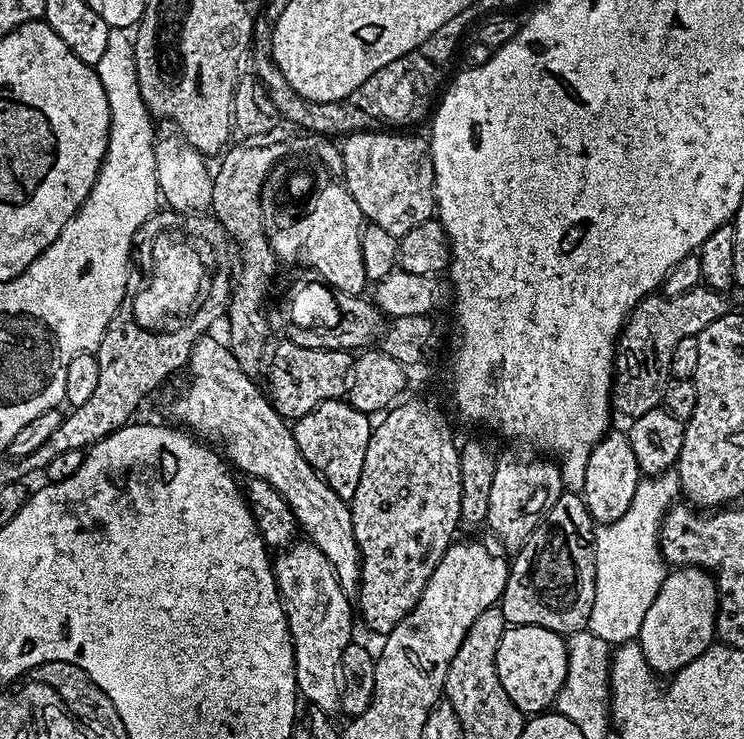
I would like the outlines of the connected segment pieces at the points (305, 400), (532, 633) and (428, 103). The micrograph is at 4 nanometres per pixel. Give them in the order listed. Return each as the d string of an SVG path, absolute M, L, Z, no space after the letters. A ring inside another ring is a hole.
M291 342L271 349L267 357L266 395L274 410L285 420L294 422L327 400L339 400L345 395L352 370L353 357L344 350L307 348Z
M533 624L505 627L502 642L498 642L496 669L502 690L510 694L510 702L525 714L539 714L551 709L556 696L566 682L568 641L561 633Z
M419 50L407 52L402 58L394 58L390 66L382 66L382 70L370 74L370 78L354 90L350 101L362 114L368 114L372 122L381 120L384 126L416 124L424 115L427 117L437 103L442 88L440 74L441 69L428 61Z

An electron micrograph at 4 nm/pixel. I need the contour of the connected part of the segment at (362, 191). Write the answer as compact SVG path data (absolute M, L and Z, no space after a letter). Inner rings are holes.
M365 130L345 135L342 140L345 172L343 183L358 202L365 221L390 230L397 238L414 226L433 219L436 210L436 175L427 139L403 136L400 130Z

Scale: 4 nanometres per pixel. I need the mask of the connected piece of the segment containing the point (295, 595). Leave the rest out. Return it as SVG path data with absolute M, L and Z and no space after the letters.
M293 542L291 546L283 549L275 557L274 571L276 574L276 585L280 591L280 601L284 607L284 613L286 614L286 622L288 623L288 629L290 630L290 638L292 639L292 645L294 646L294 674L296 675L296 690L301 697L304 696L309 701L307 702L311 707L322 710L329 714L336 714L340 712L340 681L338 679L340 674L340 659L342 654L346 650L348 644L353 643L354 636L352 636L352 616L354 620L354 608L350 605L350 598L342 590L342 586L338 582L338 578L334 574L334 566L330 566L330 562L326 559L326 554L322 554L322 550L318 550L318 546L314 546L311 542Z

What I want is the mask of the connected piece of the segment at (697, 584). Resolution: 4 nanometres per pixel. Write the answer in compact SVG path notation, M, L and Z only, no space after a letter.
M680 566L667 573L657 597L642 619L638 637L642 654L655 673L673 674L713 647L717 639L717 607L716 581L710 572L699 566Z

